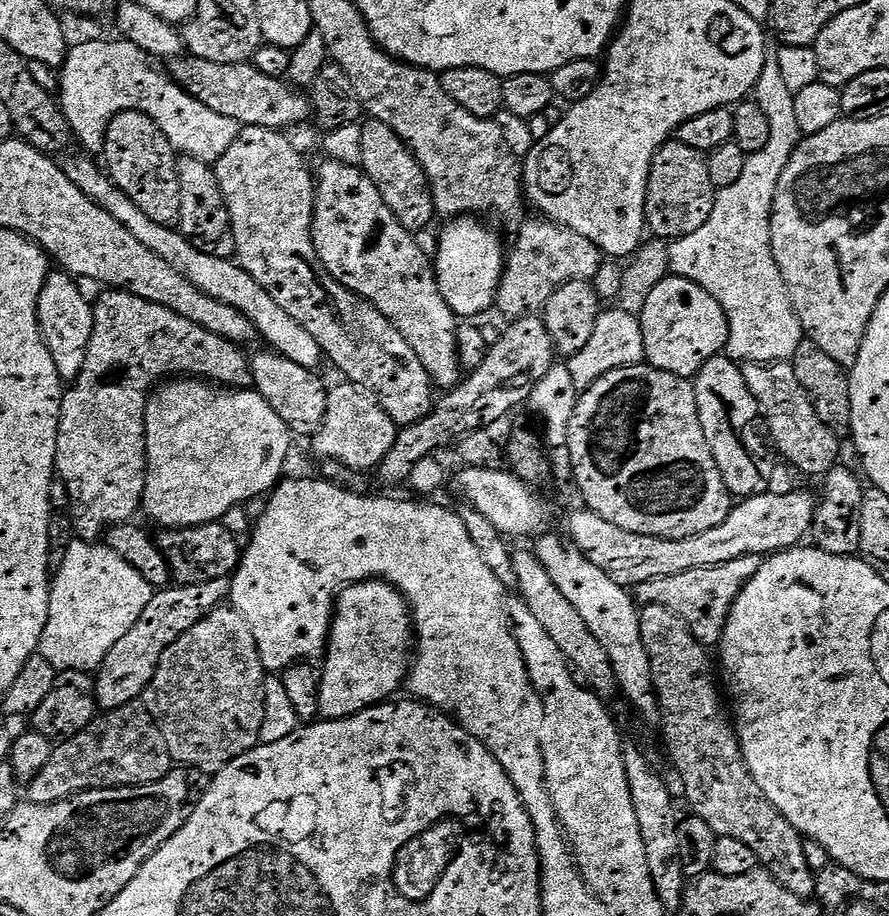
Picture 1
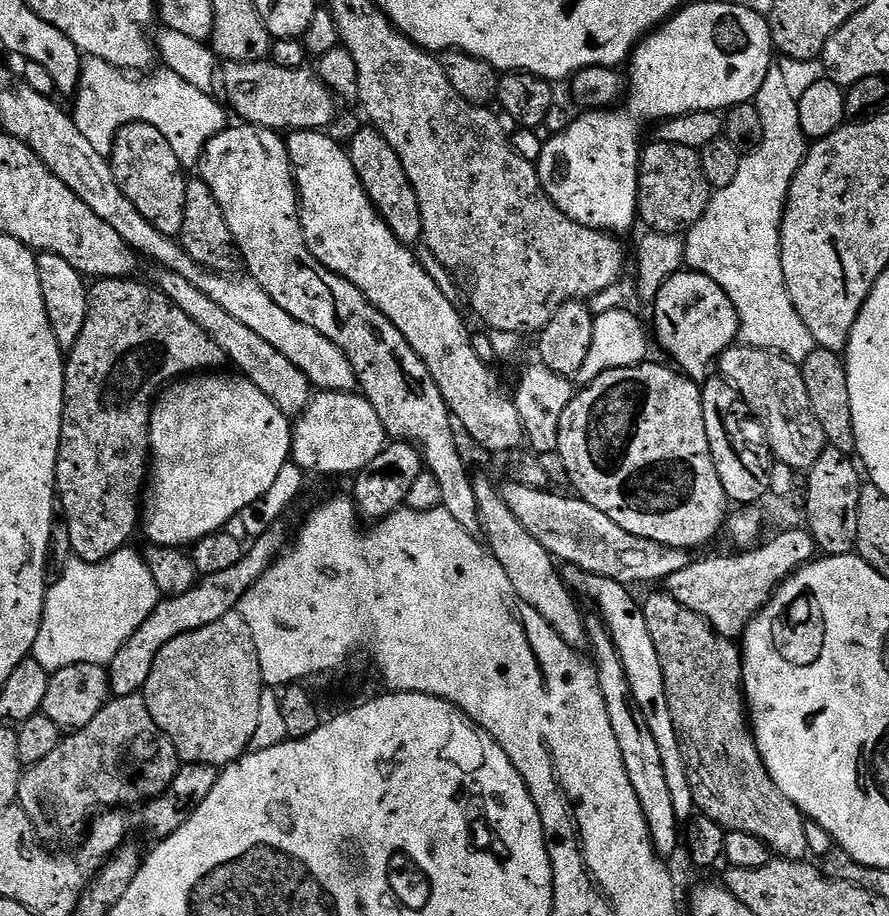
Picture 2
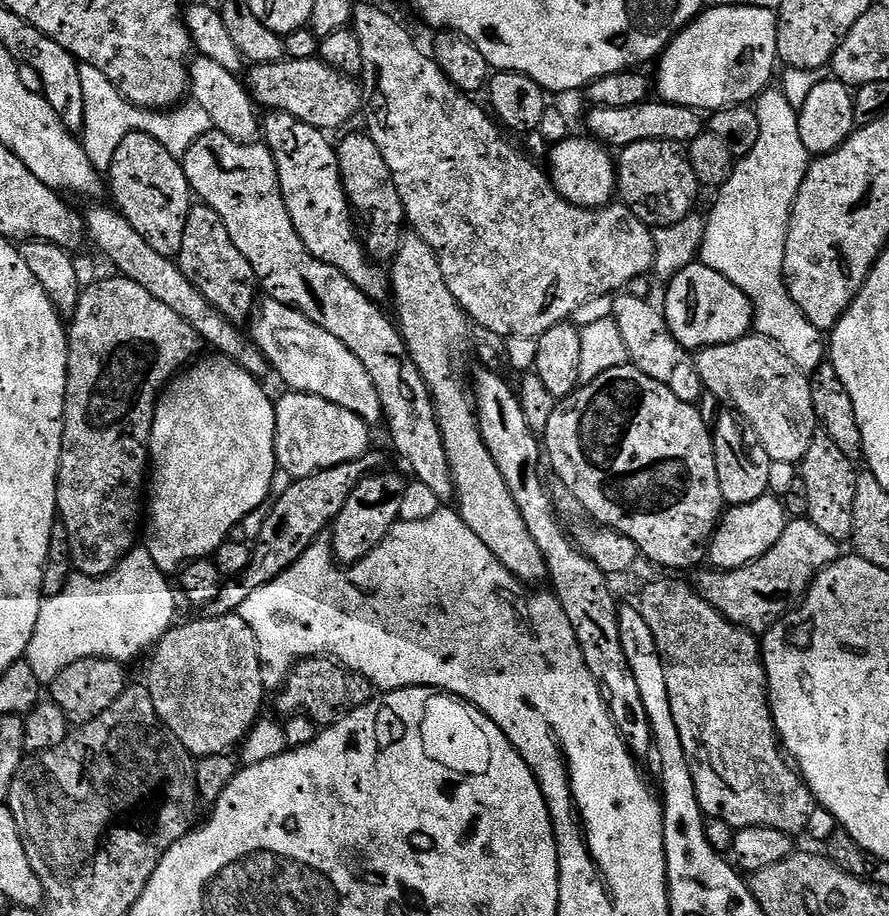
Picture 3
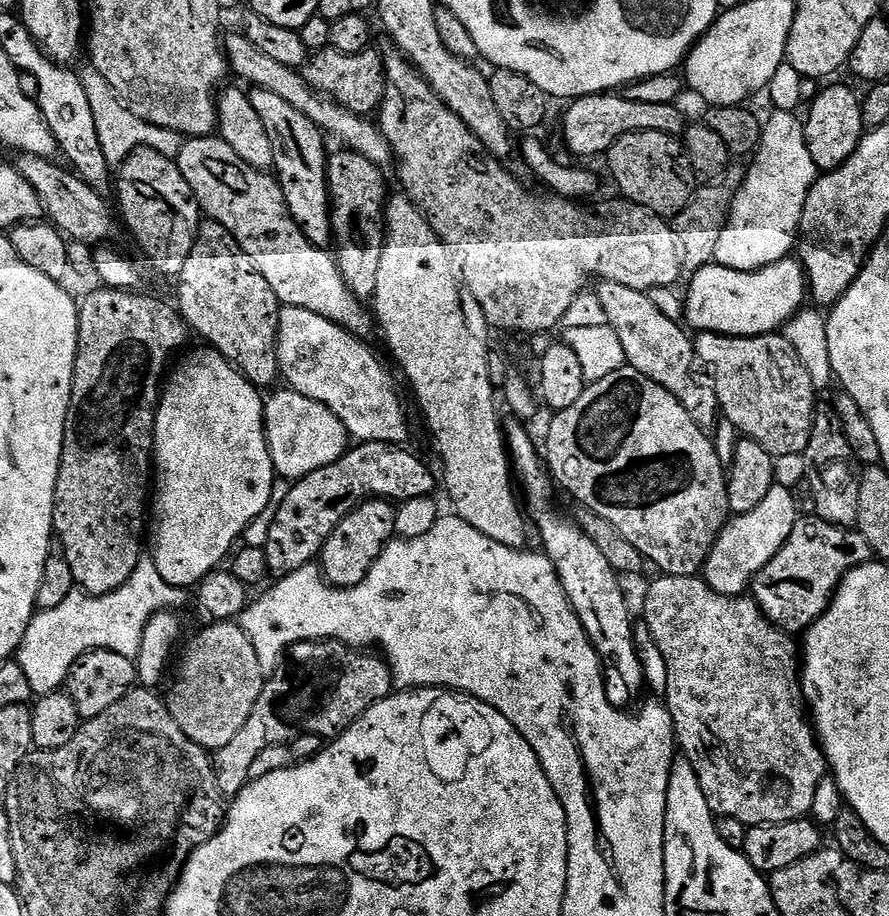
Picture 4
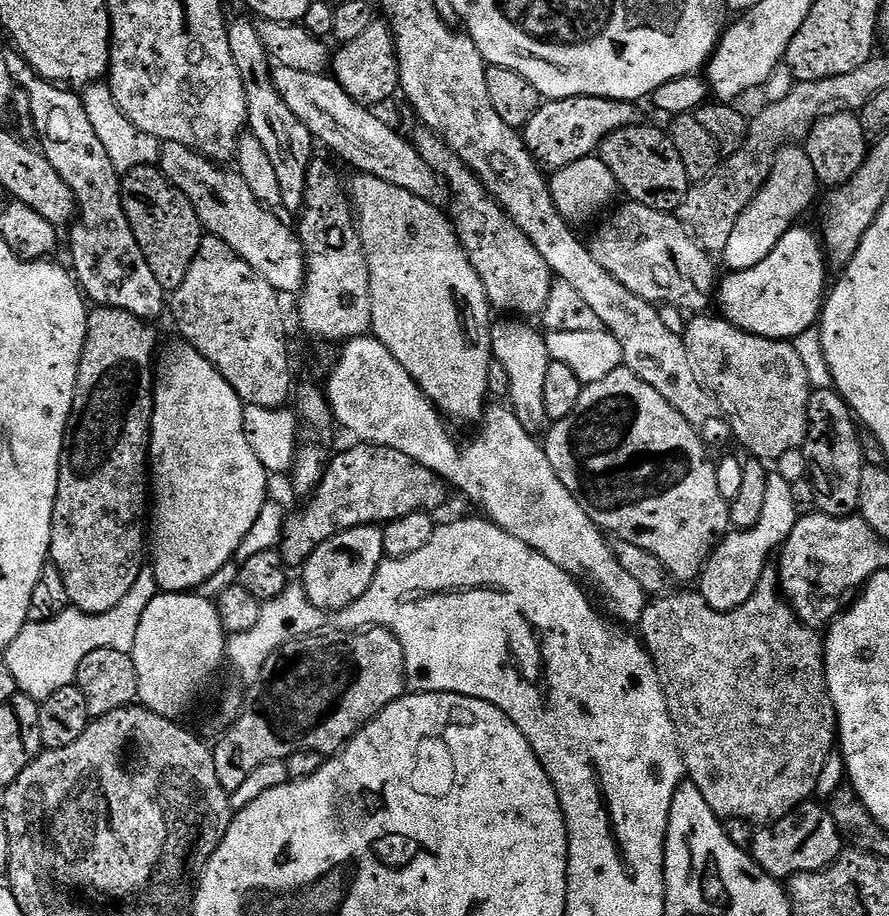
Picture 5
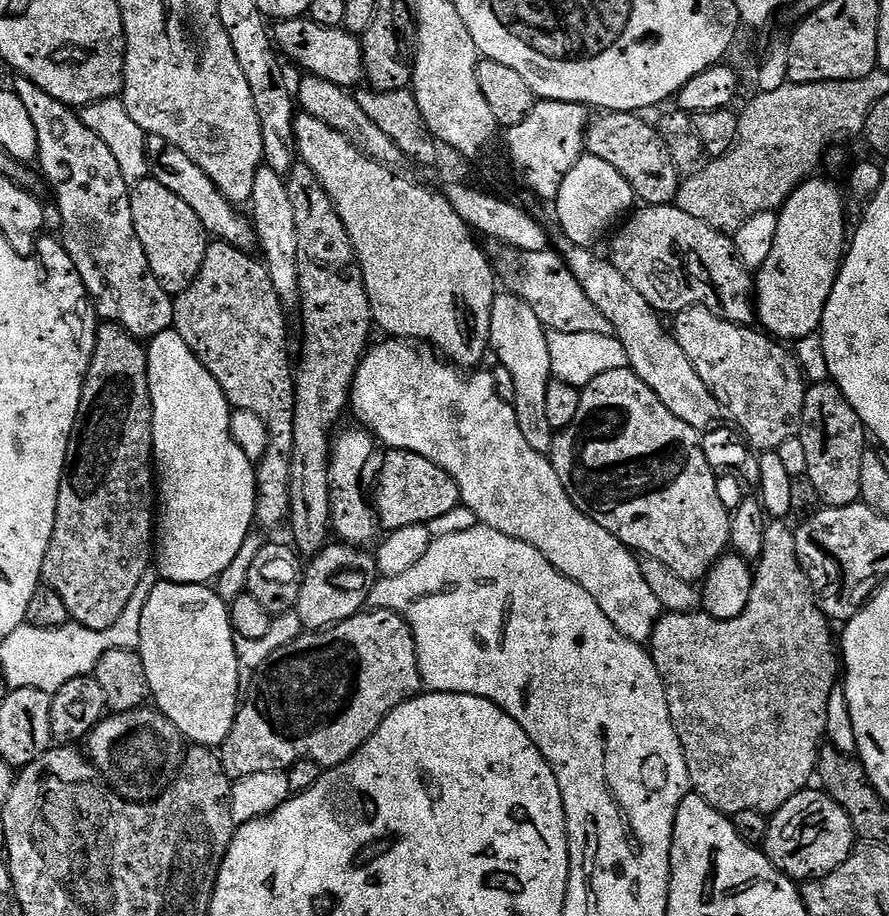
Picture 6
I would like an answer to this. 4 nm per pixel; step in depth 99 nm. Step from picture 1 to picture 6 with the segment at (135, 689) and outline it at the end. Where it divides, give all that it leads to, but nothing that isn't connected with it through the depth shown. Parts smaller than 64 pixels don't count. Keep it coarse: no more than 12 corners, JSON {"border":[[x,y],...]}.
{"border":[[392,450],[380,464],[381,529],[429,524],[461,505],[430,458]]}

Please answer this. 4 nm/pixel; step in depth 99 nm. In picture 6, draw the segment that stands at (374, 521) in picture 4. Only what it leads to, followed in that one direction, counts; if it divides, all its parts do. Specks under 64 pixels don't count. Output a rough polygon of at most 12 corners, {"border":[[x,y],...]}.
{"border":[[329,543],[307,561],[294,616],[309,633],[365,611],[376,558]]}

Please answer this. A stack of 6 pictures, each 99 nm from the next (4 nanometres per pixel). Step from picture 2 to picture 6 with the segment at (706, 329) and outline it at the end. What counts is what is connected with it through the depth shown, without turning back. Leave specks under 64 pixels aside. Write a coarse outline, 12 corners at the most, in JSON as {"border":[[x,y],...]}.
{"border":[[805,179],[754,276],[759,327],[819,333],[846,255],[844,192]]}

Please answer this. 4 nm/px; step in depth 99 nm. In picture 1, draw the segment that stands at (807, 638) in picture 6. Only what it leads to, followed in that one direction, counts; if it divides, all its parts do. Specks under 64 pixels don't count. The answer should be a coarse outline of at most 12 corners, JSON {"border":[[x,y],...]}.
{"border":[[640,608],[683,799],[812,900],[805,837],[762,794],[714,660],[673,608]]}

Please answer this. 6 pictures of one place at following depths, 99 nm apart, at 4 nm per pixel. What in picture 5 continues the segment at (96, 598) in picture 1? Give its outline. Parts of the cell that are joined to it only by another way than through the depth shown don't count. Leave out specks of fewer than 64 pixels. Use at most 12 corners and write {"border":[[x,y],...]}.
{"border":[[151,567],[102,614],[69,607],[3,653],[37,702],[75,684],[94,650],[131,653],[158,595]]}

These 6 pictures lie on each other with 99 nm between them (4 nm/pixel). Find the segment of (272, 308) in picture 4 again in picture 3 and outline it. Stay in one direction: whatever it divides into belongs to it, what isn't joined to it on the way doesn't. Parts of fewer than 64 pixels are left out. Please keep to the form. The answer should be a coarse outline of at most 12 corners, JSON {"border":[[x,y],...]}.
{"border":[[193,203],[182,274],[226,317],[244,322],[258,281],[212,207]]}

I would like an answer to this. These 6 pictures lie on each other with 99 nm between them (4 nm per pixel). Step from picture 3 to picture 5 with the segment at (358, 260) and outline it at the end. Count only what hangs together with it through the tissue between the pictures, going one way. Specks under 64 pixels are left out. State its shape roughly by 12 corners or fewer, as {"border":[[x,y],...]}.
{"border":[[250,19],[227,25],[248,128],[266,146],[283,207],[304,207],[310,130],[276,93]]}

